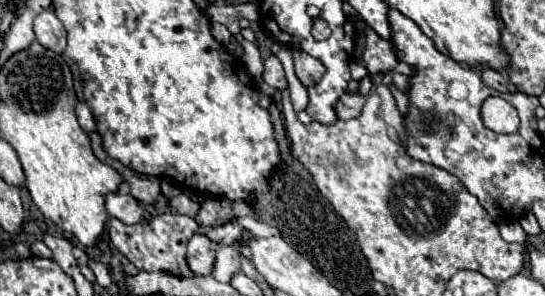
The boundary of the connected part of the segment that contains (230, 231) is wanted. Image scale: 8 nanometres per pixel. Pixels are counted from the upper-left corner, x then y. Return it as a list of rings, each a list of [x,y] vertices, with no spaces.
[[[230,222],[222,226],[207,227],[199,226],[197,233],[205,234],[209,239],[216,243],[230,244],[236,239],[241,238],[244,228],[237,223]]]

